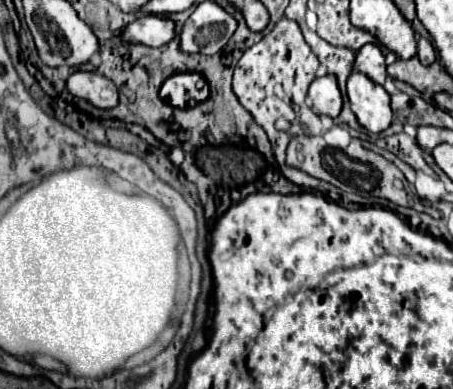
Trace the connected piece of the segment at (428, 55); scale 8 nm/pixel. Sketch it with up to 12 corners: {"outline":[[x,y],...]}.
{"outline":[[418,38],[418,52],[424,66],[436,60],[430,40]]}

